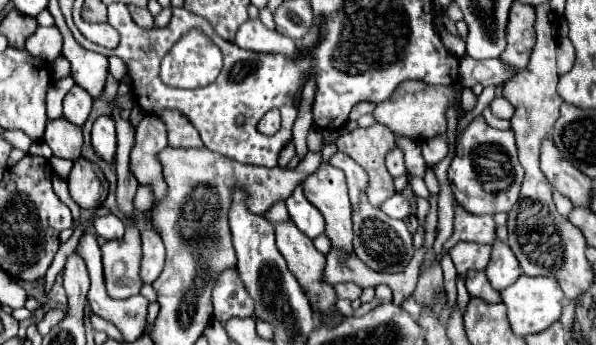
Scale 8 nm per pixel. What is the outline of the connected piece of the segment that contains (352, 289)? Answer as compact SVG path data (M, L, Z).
M340 282L340 284L334 284L334 292L338 298L346 298L352 302L360 296L360 286L354 282Z

